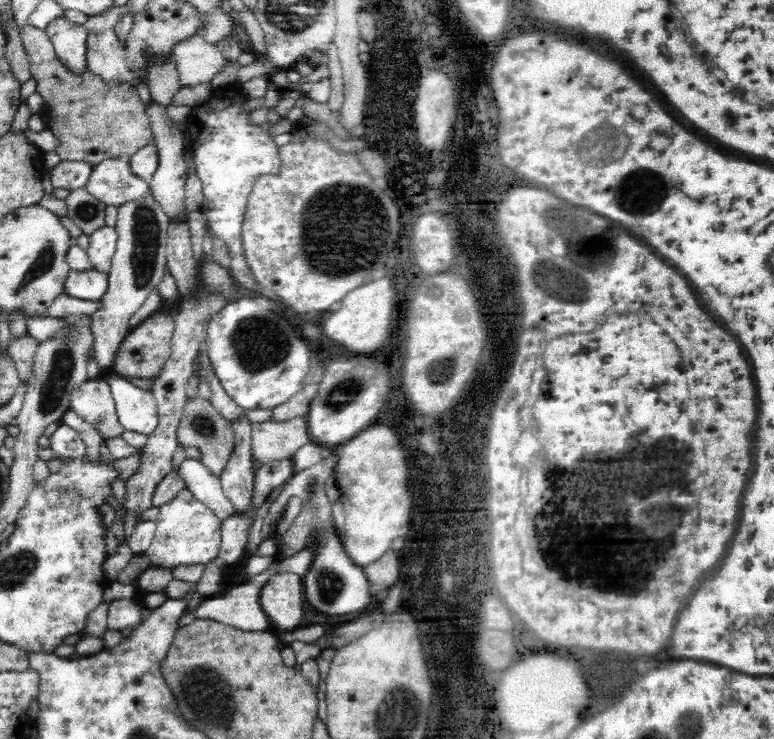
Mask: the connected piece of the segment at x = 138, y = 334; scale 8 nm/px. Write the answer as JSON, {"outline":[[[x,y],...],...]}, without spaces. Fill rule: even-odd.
{"outline":[[[158,310],[130,329],[116,351],[111,372],[124,378],[154,378],[156,381],[171,353],[175,312],[176,310]]]}

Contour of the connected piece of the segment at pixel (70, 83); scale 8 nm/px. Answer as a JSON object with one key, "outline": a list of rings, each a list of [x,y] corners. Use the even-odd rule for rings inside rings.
{"outline":[[[26,23],[21,30],[30,61],[30,74],[43,98],[41,114],[50,116],[47,130],[58,139],[56,155],[61,161],[81,161],[92,166],[104,159],[132,156],[152,142],[150,119],[138,91],[132,85],[110,87],[86,69],[81,75],[70,73],[58,59],[45,31]]]}

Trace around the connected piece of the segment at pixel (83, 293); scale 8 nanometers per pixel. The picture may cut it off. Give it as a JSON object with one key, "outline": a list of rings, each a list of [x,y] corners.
{"outline":[[[88,269],[82,272],[69,270],[65,280],[65,293],[72,298],[100,302],[108,290],[108,271]]]}

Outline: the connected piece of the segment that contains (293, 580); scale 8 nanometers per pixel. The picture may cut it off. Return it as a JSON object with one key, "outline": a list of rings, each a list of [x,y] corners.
{"outline":[[[290,571],[272,573],[259,592],[259,603],[270,619],[271,630],[277,636],[292,633],[302,627],[305,618],[302,608],[303,579]]]}

